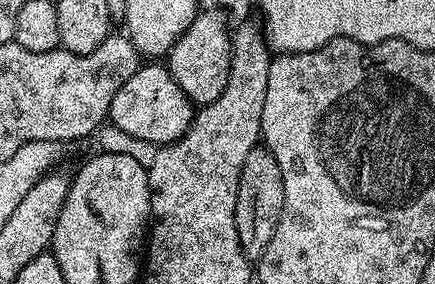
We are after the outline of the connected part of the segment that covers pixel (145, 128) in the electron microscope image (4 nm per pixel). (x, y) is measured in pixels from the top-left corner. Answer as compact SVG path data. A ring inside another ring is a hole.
M144 63L122 87L118 87L118 95L114 95L114 103L110 103L108 121L120 133L133 137L136 141L149 141L152 147L171 145L184 135L192 126L194 106L188 97L174 83L167 64Z

